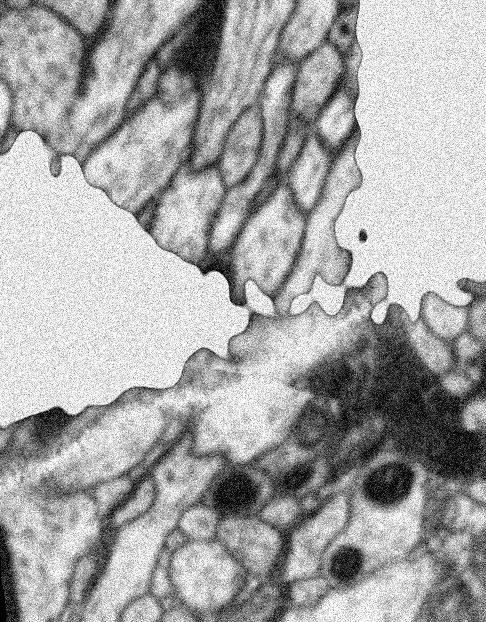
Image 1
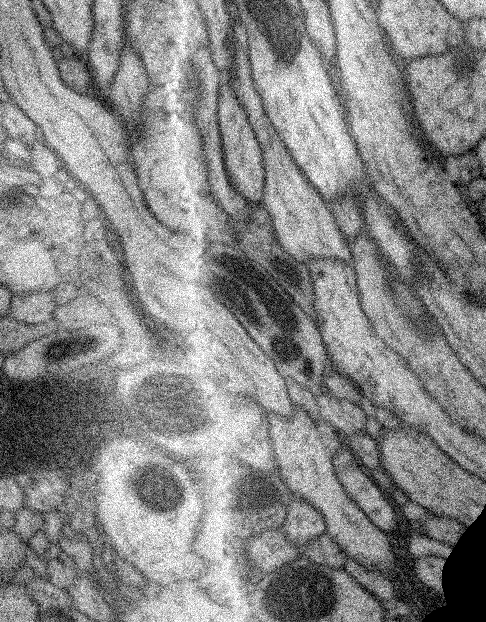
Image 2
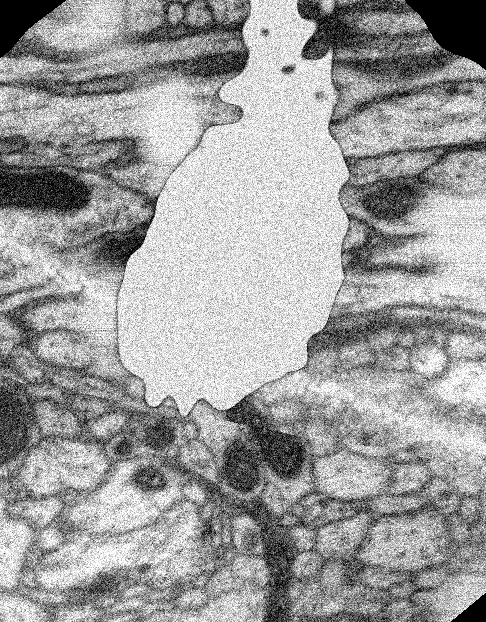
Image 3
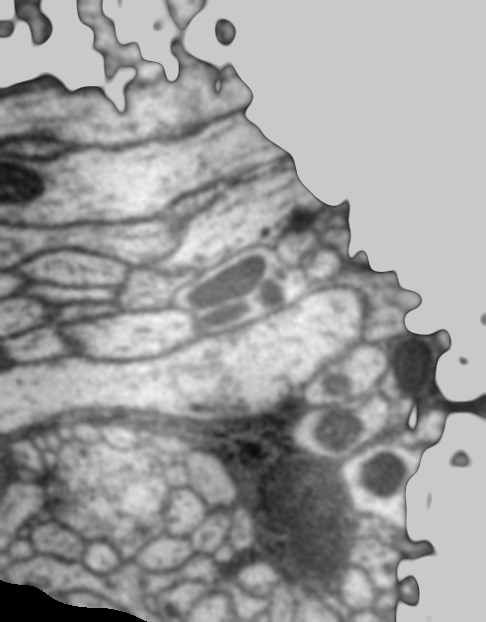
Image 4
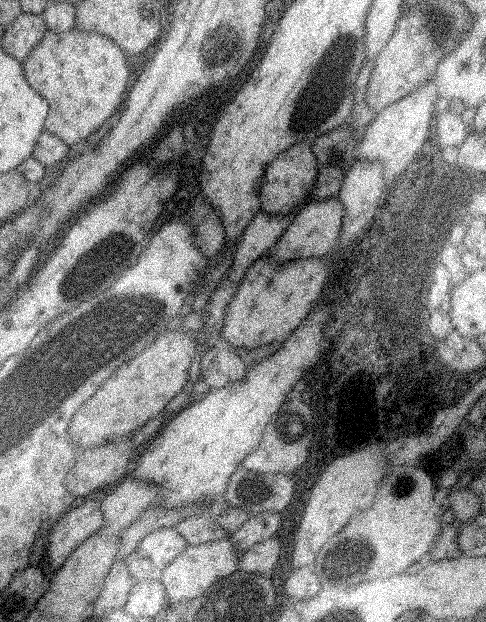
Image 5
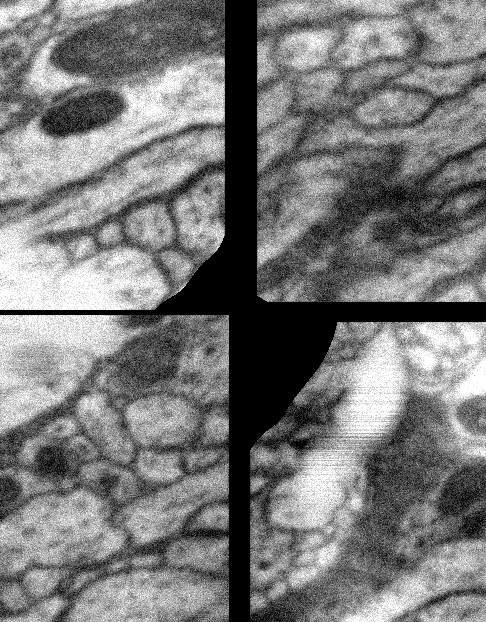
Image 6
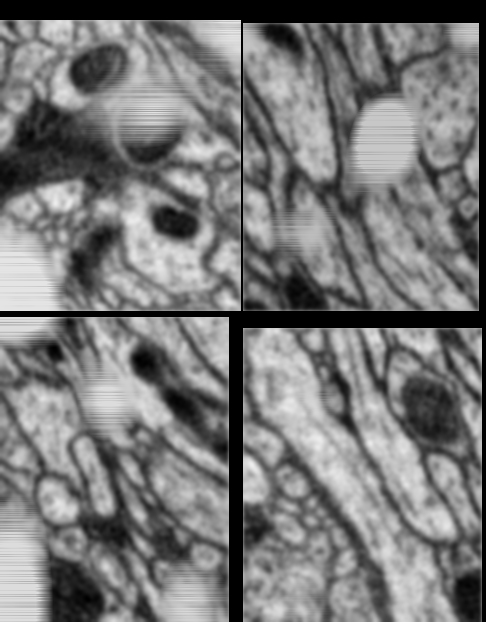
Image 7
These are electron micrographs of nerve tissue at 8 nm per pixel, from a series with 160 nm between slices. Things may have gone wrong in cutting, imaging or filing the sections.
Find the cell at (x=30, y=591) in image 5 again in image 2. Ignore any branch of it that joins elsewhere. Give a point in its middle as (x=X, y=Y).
(x=436, y=573)

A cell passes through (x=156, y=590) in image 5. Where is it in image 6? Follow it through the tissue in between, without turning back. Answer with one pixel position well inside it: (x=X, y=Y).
(x=223, y=424)

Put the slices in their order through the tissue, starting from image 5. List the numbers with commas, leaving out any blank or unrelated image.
5, 6, 1, 4, 2, 7, 3

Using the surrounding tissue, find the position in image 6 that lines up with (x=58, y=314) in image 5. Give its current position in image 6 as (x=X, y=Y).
(x=134, y=84)

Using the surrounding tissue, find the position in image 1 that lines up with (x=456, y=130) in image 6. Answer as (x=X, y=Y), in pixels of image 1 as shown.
(x=199, y=176)

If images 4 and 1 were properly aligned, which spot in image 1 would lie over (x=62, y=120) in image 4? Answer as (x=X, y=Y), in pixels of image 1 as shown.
(x=116, y=72)

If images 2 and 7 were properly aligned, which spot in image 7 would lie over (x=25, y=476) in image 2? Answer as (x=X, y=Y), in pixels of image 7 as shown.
(x=34, y=195)

